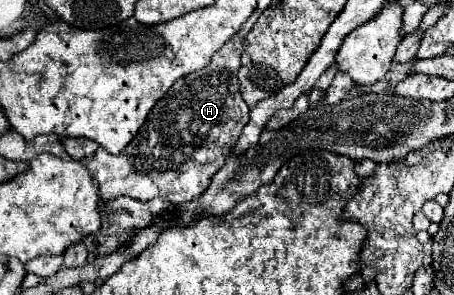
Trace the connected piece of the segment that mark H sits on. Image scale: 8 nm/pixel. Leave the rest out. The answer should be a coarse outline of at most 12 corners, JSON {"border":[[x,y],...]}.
{"border":[[244,40],[174,82],[118,156],[102,200],[206,190],[248,122]]}

